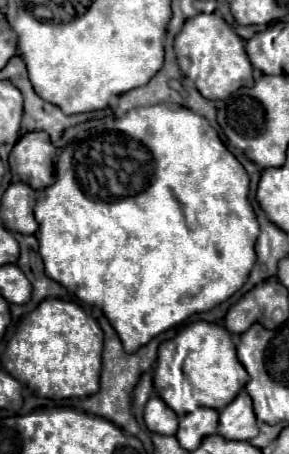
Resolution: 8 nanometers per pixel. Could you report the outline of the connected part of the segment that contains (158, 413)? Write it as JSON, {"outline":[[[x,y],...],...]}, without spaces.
{"outline":[[[153,395],[145,405],[145,425],[153,433],[161,435],[175,435],[177,429],[177,415],[173,409],[167,407],[167,403]]]}

